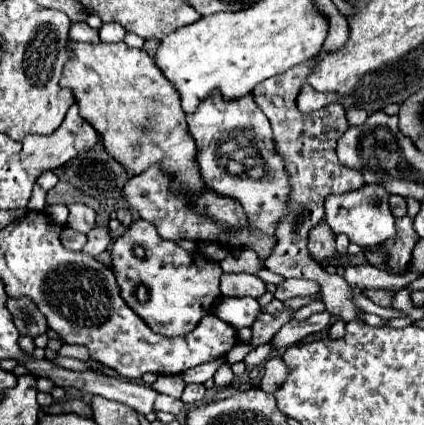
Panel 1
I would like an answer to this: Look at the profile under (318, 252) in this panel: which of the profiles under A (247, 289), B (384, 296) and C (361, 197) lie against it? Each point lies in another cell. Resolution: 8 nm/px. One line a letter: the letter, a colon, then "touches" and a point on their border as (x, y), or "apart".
A: apart
B: apart
C: touches (329, 226)

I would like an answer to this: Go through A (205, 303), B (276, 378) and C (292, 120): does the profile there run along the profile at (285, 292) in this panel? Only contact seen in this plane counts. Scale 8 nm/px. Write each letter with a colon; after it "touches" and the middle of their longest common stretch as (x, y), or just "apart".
A: apart
B: apart
C: touches (306, 279)

